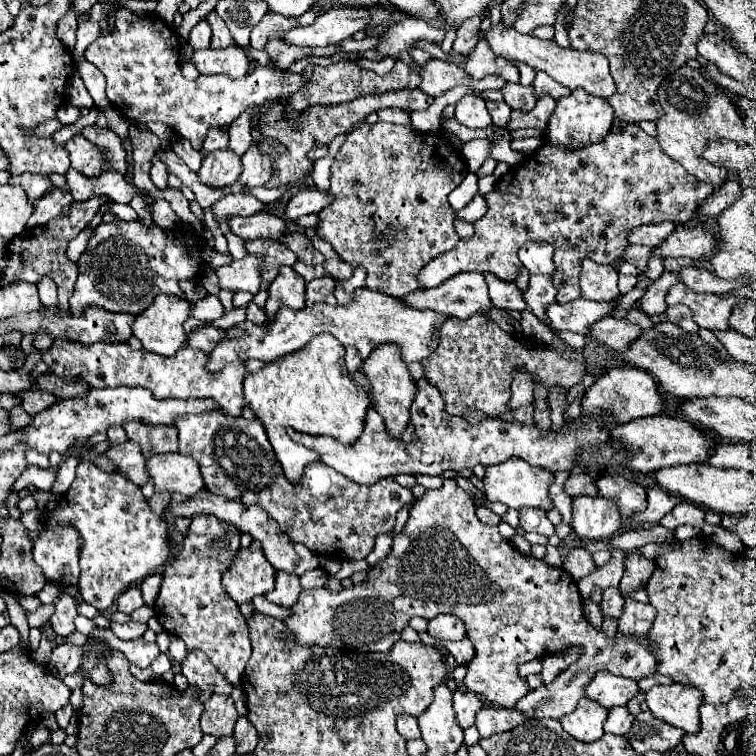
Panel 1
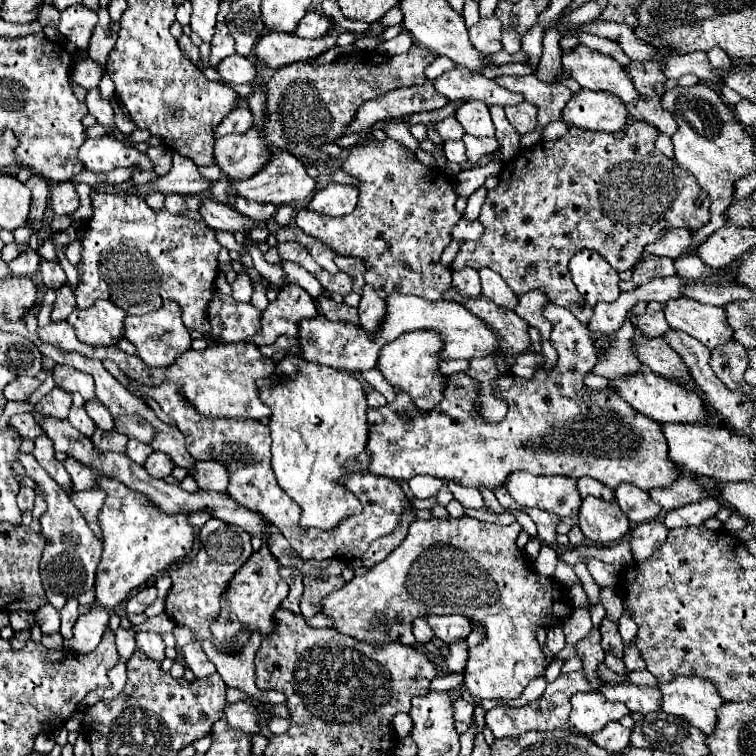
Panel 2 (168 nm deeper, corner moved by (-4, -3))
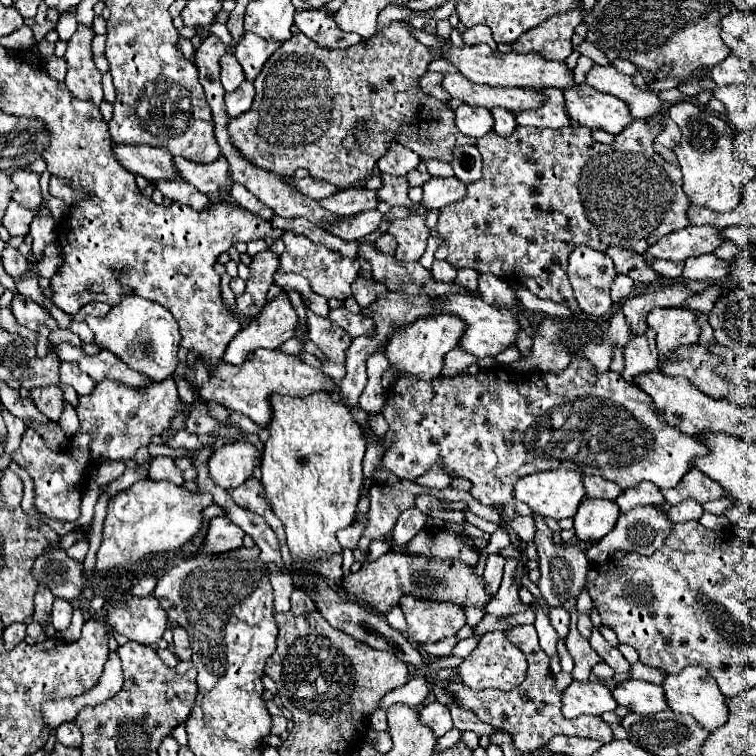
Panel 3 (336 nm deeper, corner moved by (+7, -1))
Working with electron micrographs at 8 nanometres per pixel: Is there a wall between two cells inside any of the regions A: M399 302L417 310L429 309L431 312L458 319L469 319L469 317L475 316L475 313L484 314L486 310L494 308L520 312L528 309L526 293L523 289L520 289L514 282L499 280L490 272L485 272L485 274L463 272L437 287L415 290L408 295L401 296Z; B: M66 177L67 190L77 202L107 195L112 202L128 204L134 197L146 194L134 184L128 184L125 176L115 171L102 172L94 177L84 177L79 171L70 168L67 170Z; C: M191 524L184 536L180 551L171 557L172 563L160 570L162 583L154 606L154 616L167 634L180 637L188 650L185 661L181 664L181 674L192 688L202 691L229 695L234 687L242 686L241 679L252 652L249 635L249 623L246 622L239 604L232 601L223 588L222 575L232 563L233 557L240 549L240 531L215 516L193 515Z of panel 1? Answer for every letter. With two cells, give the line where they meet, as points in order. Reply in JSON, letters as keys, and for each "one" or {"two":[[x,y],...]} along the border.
{"A":{"two":[[484,274],[488,297],[494,307]]},"B":"one","C":{"two":[[188,652],[201,651],[233,687]]}}

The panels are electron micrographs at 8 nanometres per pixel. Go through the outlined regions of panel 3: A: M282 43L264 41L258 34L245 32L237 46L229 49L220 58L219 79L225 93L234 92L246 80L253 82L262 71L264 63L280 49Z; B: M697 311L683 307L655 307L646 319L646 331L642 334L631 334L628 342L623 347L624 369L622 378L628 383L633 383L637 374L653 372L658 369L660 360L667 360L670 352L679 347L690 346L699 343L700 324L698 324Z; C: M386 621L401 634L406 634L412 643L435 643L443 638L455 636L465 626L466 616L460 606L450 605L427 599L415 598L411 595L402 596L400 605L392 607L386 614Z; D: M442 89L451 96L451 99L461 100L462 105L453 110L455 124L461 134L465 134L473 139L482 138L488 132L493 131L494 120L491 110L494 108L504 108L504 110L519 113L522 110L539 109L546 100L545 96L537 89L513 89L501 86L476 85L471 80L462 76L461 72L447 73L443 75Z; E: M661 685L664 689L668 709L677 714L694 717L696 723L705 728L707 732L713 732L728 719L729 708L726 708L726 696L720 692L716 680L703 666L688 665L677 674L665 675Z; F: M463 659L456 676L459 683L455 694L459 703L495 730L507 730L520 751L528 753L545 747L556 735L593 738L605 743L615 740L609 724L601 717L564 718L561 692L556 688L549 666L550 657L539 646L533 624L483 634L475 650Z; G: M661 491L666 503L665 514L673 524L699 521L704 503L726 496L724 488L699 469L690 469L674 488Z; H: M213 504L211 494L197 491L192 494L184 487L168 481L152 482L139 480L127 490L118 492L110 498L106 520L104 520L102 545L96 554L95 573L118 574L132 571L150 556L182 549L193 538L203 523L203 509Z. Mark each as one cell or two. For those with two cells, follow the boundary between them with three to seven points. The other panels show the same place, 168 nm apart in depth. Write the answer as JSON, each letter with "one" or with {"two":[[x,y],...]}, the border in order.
{"A":{"two":[[232,49],[232,53],[246,79]]},"B":{"two":[[647,325],[654,333],[656,349],[660,359]]},"C":{"two":[[400,605],[399,607],[405,618],[406,633]]},"D":{"two":[[463,103],[483,106],[490,110]]},"E":"one","F":{"two":[[506,631],[505,636],[525,657],[525,678],[509,691],[473,689],[459,683]]},"G":{"two":[[702,504],[693,497],[688,497],[674,505],[666,506]]},"H":"one"}

